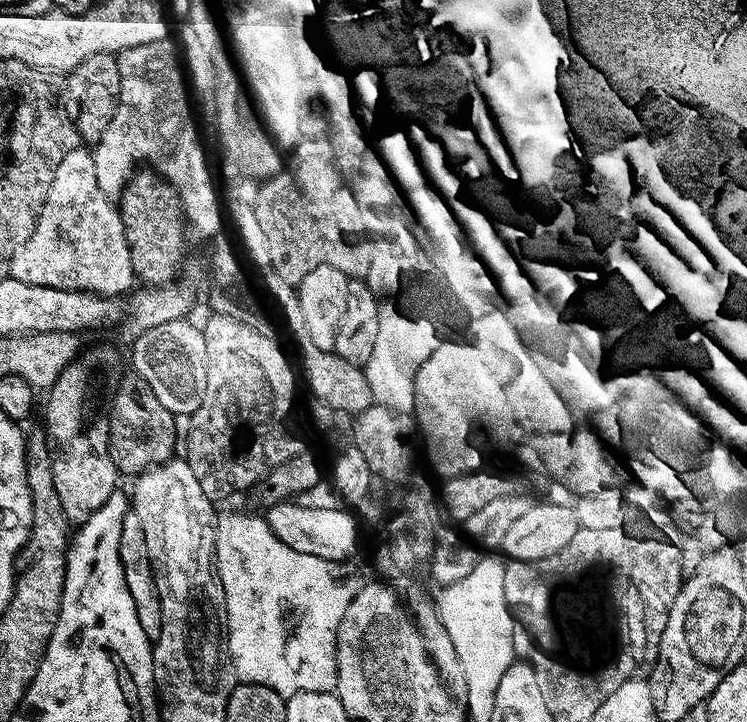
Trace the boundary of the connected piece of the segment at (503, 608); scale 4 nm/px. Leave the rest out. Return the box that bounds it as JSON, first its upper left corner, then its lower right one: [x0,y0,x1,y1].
[434,555,516,706]

